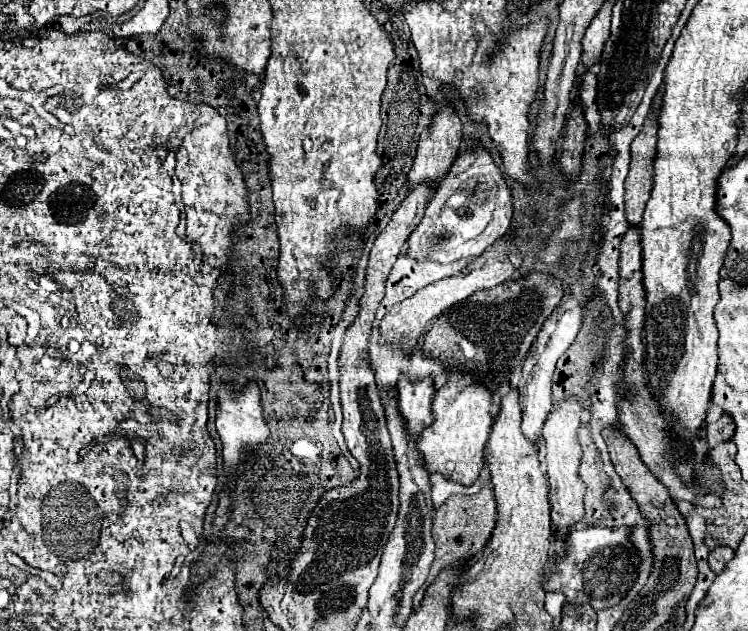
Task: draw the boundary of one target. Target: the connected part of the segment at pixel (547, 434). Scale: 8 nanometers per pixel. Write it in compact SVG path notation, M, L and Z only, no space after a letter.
M570 397L562 401L560 409L554 409L548 417L548 423L544 425L544 447L546 447L546 475L550 483L550 507L552 507L552 523L558 537L564 541L568 527L576 525L584 517L584 483L578 477L578 465L582 447L578 443L578 427L580 427L582 407L580 403Z

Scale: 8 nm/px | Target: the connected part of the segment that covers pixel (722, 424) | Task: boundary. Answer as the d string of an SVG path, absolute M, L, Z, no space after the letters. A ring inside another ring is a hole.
M722 415L716 423L708 423L706 425L706 441L710 445L710 449L714 449L720 443L726 443L732 439L732 419L728 419L728 415Z

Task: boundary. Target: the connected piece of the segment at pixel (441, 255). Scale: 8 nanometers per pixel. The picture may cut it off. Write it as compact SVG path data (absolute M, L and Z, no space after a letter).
M484 145L464 147L450 171L440 179L436 195L430 199L424 219L408 239L408 253L418 259L432 257L440 263L472 259L484 253L512 223L512 191L502 171L494 165Z

